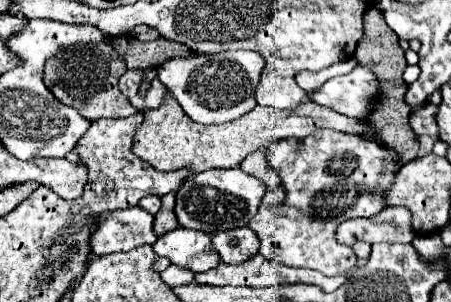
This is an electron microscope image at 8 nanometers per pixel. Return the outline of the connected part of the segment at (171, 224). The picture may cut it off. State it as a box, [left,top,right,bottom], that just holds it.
[155,191,179,237]

